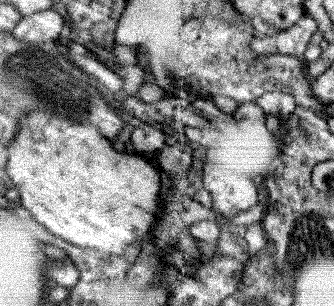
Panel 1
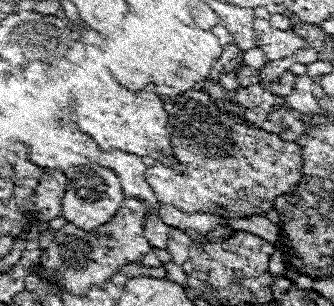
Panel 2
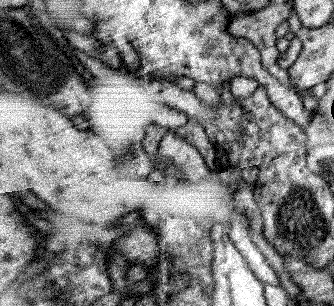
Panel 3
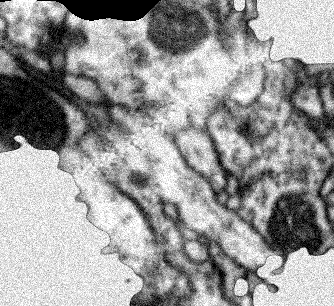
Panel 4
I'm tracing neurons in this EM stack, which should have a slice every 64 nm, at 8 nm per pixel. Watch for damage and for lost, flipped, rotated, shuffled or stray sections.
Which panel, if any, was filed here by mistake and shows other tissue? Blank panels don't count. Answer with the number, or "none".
2

